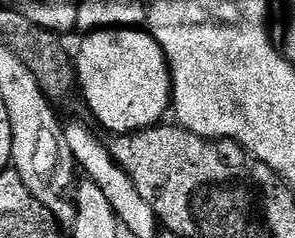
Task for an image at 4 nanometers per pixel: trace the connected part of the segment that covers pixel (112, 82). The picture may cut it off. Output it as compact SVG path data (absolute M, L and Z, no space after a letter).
M103 28L97 32L91 32L85 37L86 40L78 48L78 56L76 52L76 84L80 89L82 87L82 96L86 99L86 104L90 107L92 115L98 119L98 124L102 128L107 128L110 134L129 134L131 132L140 132L143 128L153 128L163 123L162 115L169 113L172 108L172 93L174 90L174 81L170 79L170 64L166 60L164 50L156 42L156 38L152 38L150 33L145 30L137 29L117 29Z

